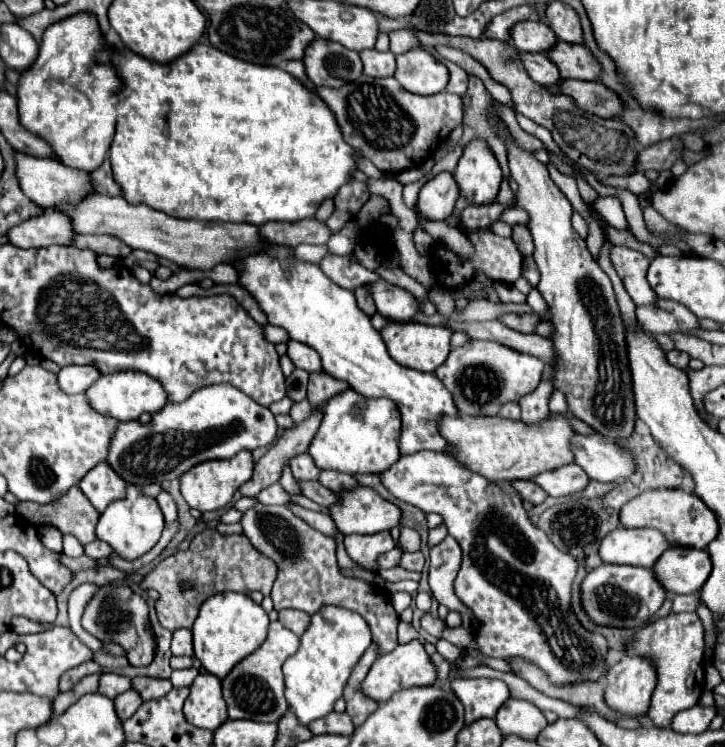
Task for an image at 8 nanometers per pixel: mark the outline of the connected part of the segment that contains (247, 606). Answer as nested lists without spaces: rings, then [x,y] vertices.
[[[237,592],[213,594],[209,596],[209,600],[201,604],[199,616],[191,628],[195,658],[209,674],[215,674],[217,678],[223,680],[237,662],[249,656],[253,648],[263,644],[267,636],[267,626],[269,626],[267,612],[259,604],[255,604],[247,594]]]

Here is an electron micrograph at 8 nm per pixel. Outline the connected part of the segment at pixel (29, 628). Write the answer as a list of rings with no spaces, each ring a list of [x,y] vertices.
[[[17,616],[11,620],[11,630],[15,634],[37,634],[37,632],[43,632],[49,628],[51,628],[51,624],[39,624],[39,622],[33,622],[23,616]]]

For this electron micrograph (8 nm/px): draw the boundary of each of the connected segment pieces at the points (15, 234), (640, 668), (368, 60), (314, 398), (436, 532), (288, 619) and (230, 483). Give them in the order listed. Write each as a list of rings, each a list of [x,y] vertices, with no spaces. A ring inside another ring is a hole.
[[[45,212],[11,228],[7,236],[13,246],[37,248],[51,244],[71,246],[75,234],[73,222],[63,212]]]
[[[625,654],[609,668],[605,686],[605,702],[623,714],[641,718],[649,710],[653,688],[657,686],[657,666],[649,656]]]
[[[375,48],[361,52],[363,74],[371,78],[387,78],[395,72],[395,56],[391,52],[377,52]]]
[[[319,372],[319,374],[311,374],[309,378],[309,402],[313,408],[323,408],[327,404],[327,400],[331,400],[333,396],[341,394],[343,390],[347,390],[349,386],[341,380],[333,380],[333,376],[329,376],[327,372]]]
[[[444,523],[439,525],[437,528],[430,530],[428,536],[429,548],[432,548],[433,546],[439,544],[439,542],[443,541],[447,534],[447,528]]]
[[[281,610],[279,612],[279,622],[285,628],[289,628],[293,634],[301,636],[311,624],[311,616],[307,612],[301,612],[301,610]]]
[[[243,450],[235,454],[229,460],[209,460],[193,466],[189,472],[181,476],[181,494],[187,500],[187,504],[199,512],[209,512],[227,506],[233,500],[233,494],[239,490],[241,484],[245,484],[251,478],[253,472],[253,458],[251,452]]]

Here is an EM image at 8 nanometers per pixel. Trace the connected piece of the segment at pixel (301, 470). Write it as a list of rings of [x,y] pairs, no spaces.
[[[299,454],[291,460],[291,472],[293,478],[299,482],[309,482],[309,480],[319,480],[319,468],[315,468],[313,460],[307,454]]]

